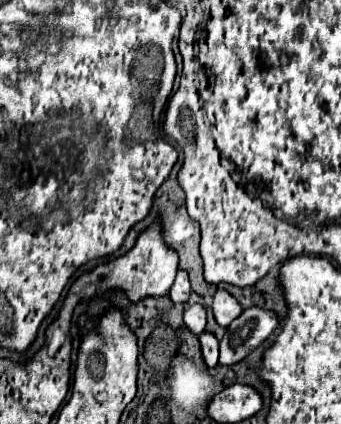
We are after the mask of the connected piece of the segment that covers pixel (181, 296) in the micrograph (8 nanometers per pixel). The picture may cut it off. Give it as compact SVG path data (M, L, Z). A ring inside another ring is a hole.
M180 270L172 288L170 288L170 300L174 304L184 304L188 300L190 292L192 290L190 290L190 282L188 282L188 274L184 274L184 270Z

